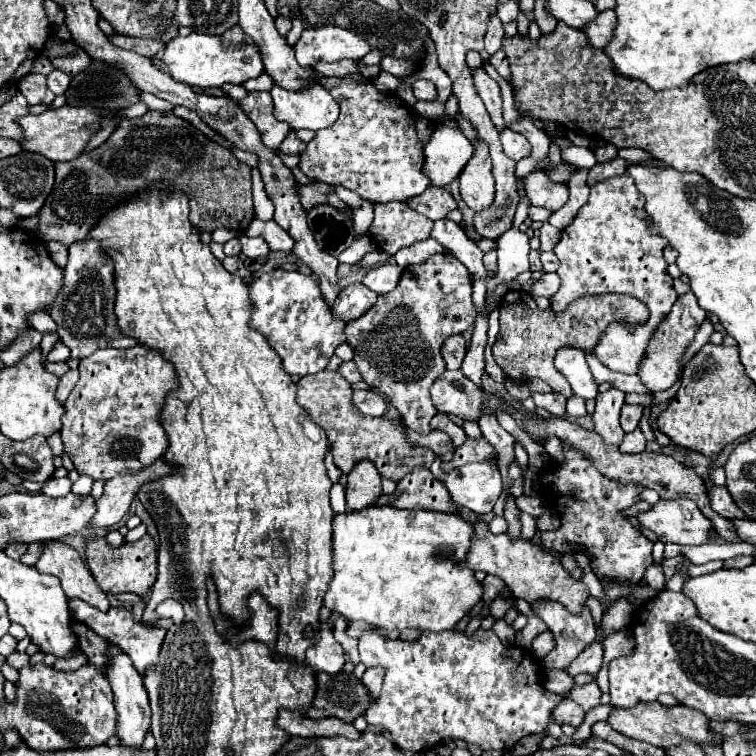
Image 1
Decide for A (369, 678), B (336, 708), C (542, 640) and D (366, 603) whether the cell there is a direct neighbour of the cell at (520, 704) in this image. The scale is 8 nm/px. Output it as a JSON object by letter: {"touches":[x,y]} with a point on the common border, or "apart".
{"A":{"touches":[382,679]},"B":{"touches":[367,707]},"C":{"touches":[535,655]},"D":{"touches":[438,631]}}

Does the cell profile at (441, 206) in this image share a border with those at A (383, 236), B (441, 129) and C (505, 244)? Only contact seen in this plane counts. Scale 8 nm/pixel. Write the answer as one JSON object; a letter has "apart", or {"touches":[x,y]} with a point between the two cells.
{"A":{"touches":[418,212]},"B":{"touches":[437,185]},"C":"apart"}

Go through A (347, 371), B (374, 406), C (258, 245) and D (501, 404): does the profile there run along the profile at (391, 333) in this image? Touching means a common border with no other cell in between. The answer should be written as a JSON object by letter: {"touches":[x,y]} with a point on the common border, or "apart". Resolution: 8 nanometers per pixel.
{"A":{"touches":[357,369]},"B":{"touches":[379,393]},"C":"apart","D":{"touches":[431,387]}}

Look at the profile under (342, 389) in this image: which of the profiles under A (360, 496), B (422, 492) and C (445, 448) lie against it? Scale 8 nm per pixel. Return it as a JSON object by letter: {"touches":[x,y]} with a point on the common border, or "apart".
{"A":{"touches":[369,460]},"B":{"touches":[412,470]},"C":{"touches":[415,443]}}

